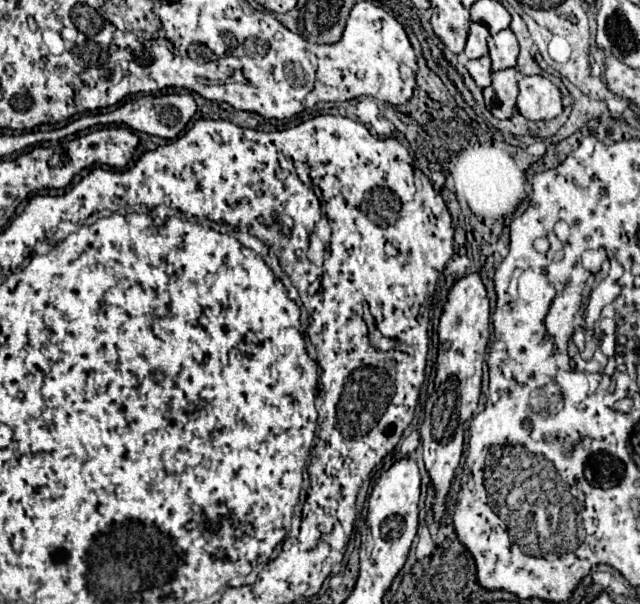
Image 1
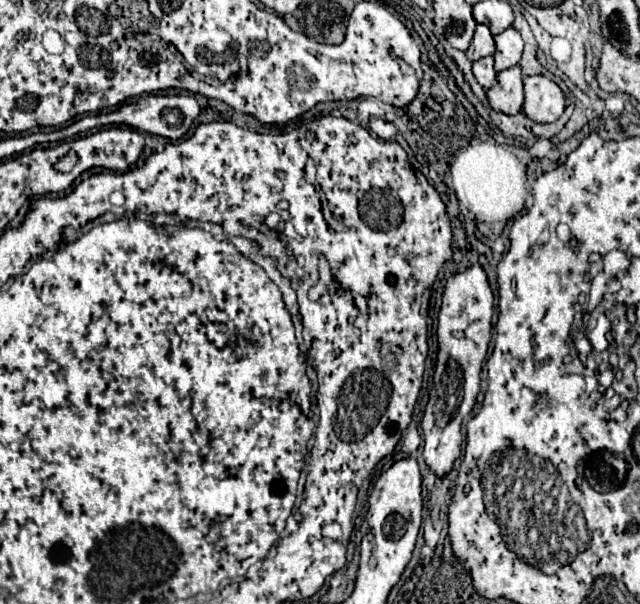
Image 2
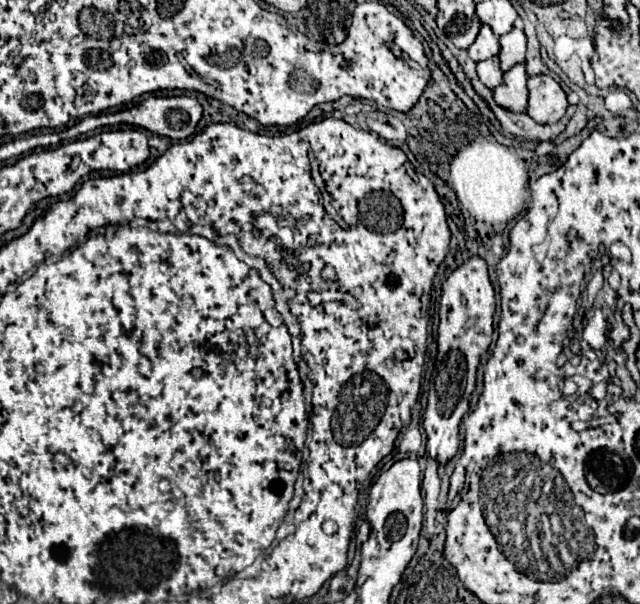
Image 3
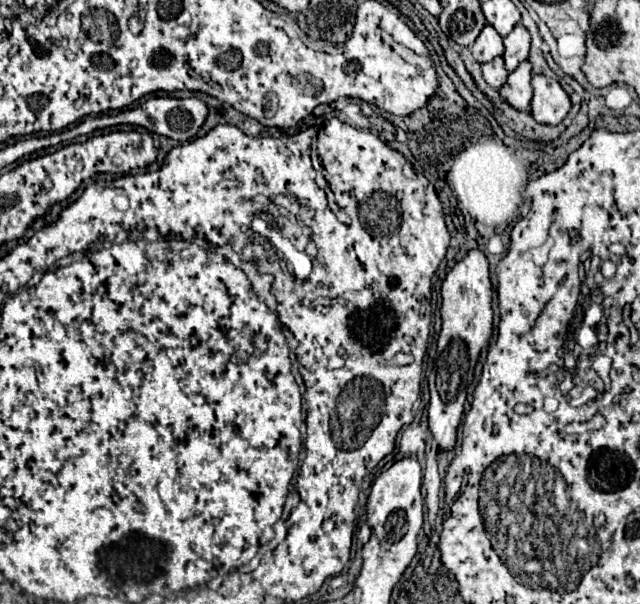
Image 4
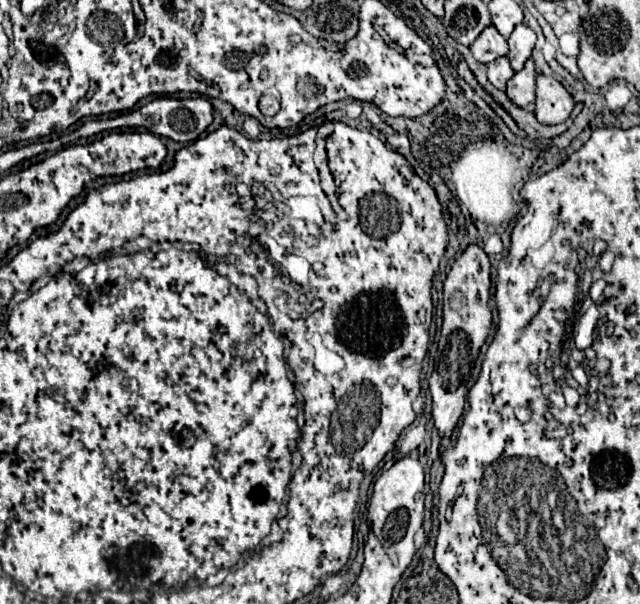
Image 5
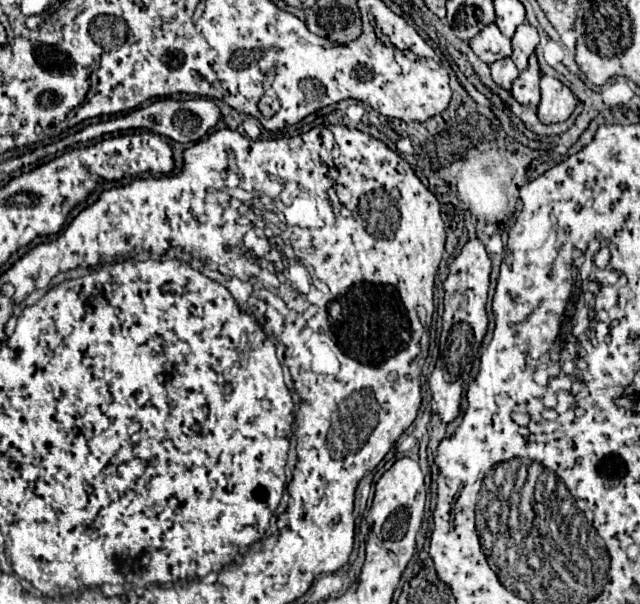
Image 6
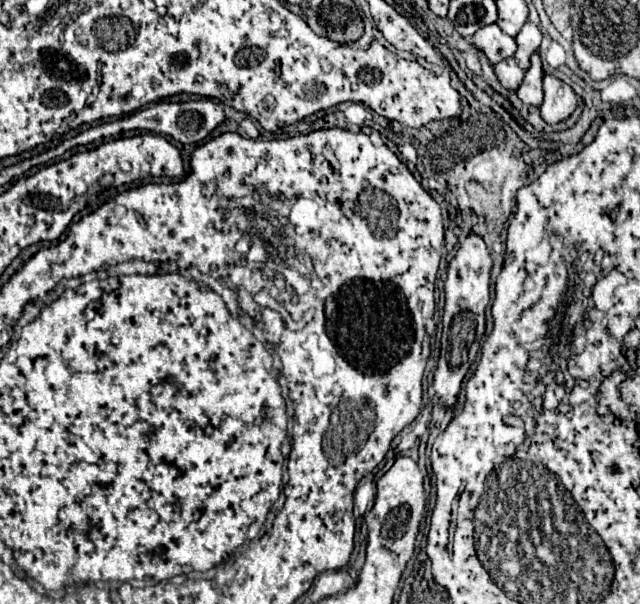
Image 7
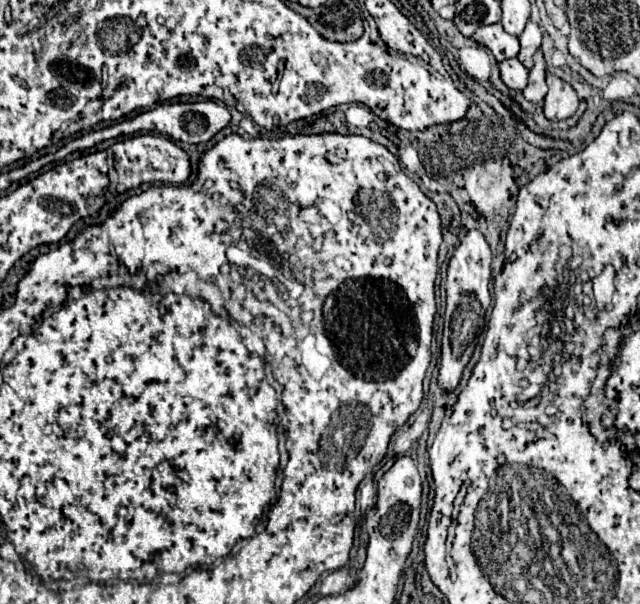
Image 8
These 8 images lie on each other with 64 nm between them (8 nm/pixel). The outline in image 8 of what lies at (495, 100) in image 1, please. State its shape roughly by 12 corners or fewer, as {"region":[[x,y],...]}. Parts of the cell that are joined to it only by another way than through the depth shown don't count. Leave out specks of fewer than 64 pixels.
{"region":[[542,52],[534,54],[524,98],[542,104],[548,86],[544,80],[546,62]]}

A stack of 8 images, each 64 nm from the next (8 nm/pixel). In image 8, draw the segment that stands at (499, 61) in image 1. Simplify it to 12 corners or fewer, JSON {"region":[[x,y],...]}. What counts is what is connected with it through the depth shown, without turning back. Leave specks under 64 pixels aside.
{"region":[[528,22],[518,36],[516,58],[530,70],[532,56],[542,44],[542,30]]}

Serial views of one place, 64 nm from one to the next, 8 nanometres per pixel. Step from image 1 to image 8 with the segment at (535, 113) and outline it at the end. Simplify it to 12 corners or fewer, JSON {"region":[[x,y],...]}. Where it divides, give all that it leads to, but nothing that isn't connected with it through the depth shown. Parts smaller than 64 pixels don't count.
{"region":[[552,74],[544,116],[552,122],[570,118],[578,108],[574,88]]}

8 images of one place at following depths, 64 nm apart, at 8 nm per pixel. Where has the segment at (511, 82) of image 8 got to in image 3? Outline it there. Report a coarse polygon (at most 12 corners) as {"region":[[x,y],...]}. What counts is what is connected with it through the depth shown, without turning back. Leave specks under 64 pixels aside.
{"region":[[498,58],[478,62],[480,82],[490,90],[502,80]]}

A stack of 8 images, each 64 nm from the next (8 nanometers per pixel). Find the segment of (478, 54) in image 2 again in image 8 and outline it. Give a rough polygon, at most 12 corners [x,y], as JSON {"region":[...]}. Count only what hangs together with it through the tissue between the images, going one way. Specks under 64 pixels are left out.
{"region":[[502,24],[480,26],[472,36],[486,46],[496,62],[514,58],[516,36]]}

